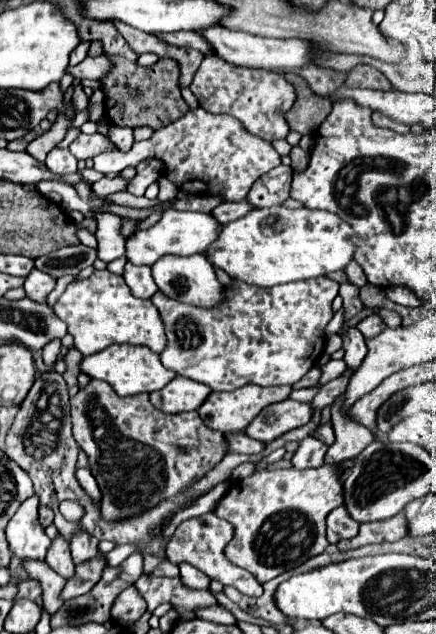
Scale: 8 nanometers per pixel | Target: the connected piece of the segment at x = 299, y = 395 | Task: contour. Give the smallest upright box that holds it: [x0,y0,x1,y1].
[290,387,320,403]

